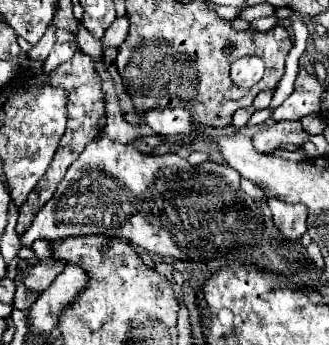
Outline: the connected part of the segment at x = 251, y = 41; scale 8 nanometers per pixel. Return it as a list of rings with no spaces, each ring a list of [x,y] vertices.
[[[275,28],[275,30],[269,30],[269,32],[255,32],[255,30],[247,30],[247,32],[241,32],[243,34],[243,54],[251,54],[253,56],[259,56],[263,62],[265,62],[265,76],[261,78],[259,84],[255,84],[255,90],[273,90],[283,72],[285,72],[285,58],[293,46],[289,34],[285,28]]]

